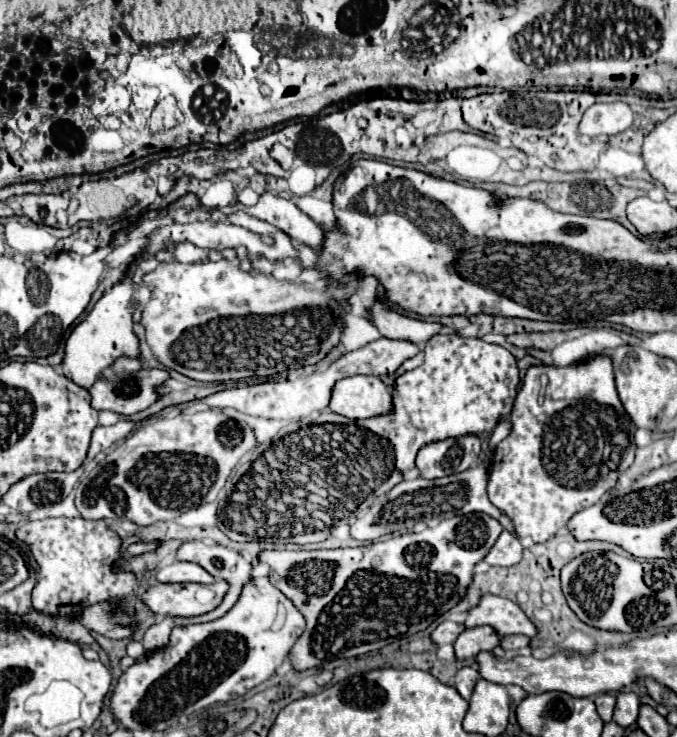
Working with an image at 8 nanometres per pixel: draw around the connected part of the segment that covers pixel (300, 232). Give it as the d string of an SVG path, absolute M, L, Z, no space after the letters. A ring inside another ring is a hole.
M262 193L258 203L252 207L244 207L244 211L248 215L254 215L258 219L272 223L274 227L314 247L316 251L320 249L320 243L324 241L322 229L306 213L302 213L290 199L284 199L272 193Z

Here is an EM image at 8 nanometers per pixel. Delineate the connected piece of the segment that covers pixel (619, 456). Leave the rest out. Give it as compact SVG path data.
M592 355L566 367L532 365L516 395L510 421L512 431L498 443L492 457L488 497L512 519L518 537L532 537L536 543L548 541L558 529L566 527L576 511L598 503L606 491L614 489L618 475L634 461L636 427L620 403L614 387L612 359L606 355Z

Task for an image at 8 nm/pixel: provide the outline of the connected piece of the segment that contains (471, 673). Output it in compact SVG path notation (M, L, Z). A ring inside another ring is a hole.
M470 665L462 667L462 669L456 673L456 689L458 689L458 693L460 693L464 699L470 699L470 695L472 695L472 691L474 691L474 685L476 685L478 679L480 679L480 673L478 673L474 667L470 667Z

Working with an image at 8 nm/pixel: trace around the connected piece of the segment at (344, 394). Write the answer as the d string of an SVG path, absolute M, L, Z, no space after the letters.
M352 375L336 381L328 405L348 419L368 419L392 409L390 389L372 375Z

